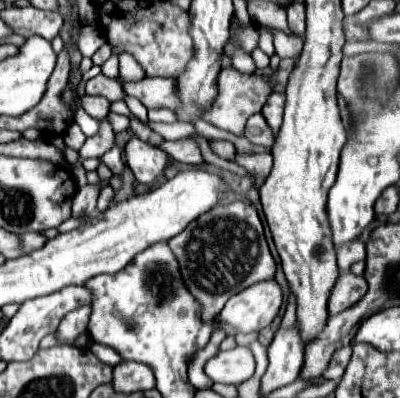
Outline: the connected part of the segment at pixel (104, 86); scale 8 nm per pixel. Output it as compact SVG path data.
M98 74L96 78L88 80L88 84L86 84L86 94L104 96L104 98L110 100L110 102L116 102L116 100L124 100L124 98L126 98L124 88L122 88L116 80L106 78L104 74Z

